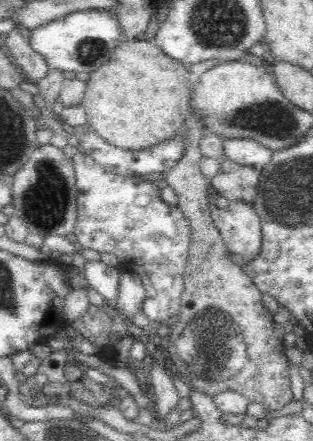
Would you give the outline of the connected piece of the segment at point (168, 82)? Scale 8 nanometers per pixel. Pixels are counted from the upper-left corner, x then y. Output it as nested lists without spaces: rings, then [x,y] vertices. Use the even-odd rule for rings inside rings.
[[[143,37],[117,39],[108,59],[89,75],[81,101],[88,126],[108,144],[143,150],[179,133],[190,110],[190,69]]]

